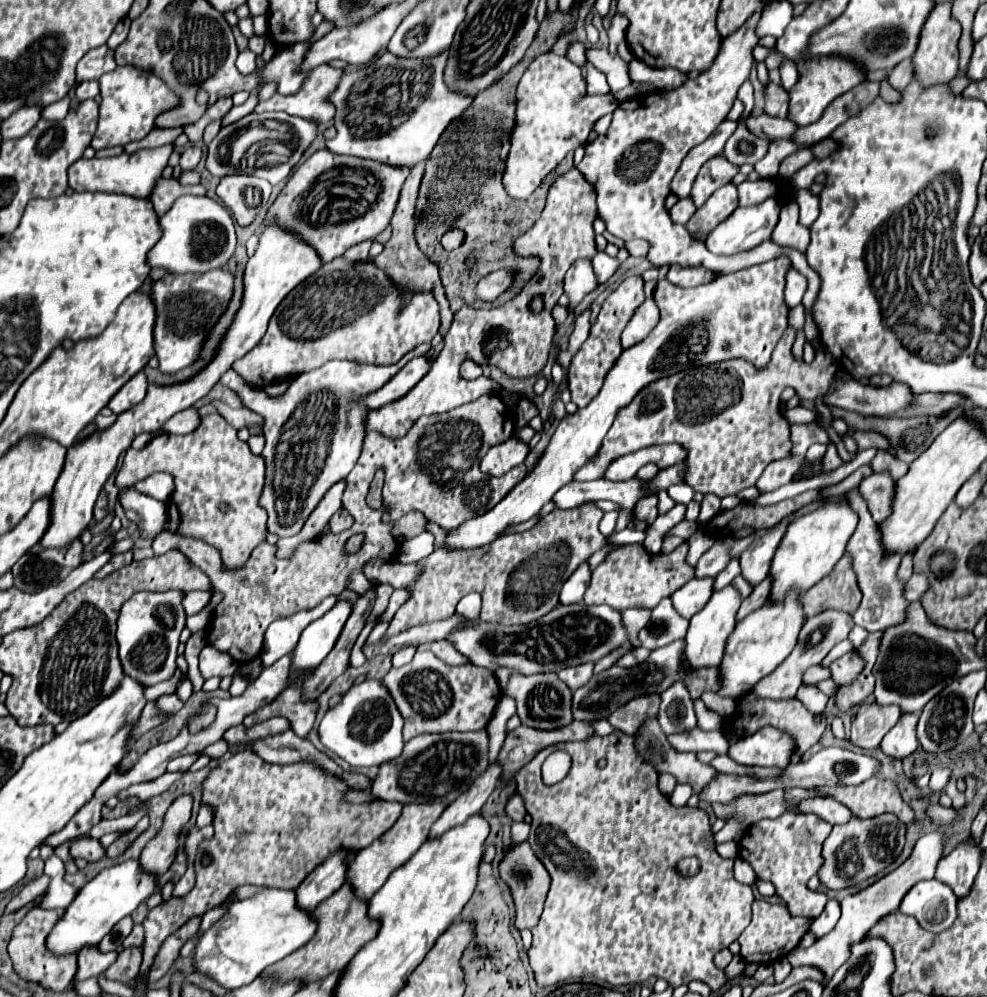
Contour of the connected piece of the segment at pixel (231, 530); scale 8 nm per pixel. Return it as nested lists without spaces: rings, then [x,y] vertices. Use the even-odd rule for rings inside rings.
[[[215,412],[215,414],[203,416],[199,428],[191,434],[185,434],[185,436],[173,434],[169,438],[161,438],[161,434],[159,434],[141,450],[129,448],[121,468],[117,472],[115,486],[127,488],[155,472],[167,472],[175,484],[175,488],[167,500],[169,532],[185,536],[185,538],[197,538],[197,540],[203,540],[203,542],[215,546],[221,552],[221,562],[223,562],[225,570],[241,568],[247,562],[247,558],[251,556],[253,548],[267,538],[267,534],[269,534],[267,512],[265,512],[265,508],[259,506],[259,494],[263,492],[263,482],[265,482],[263,456],[253,454],[249,450],[249,444],[241,442],[237,438],[237,430],[231,424],[227,424],[221,414]],[[221,502],[229,504],[229,510],[225,514],[221,514],[217,508]]]

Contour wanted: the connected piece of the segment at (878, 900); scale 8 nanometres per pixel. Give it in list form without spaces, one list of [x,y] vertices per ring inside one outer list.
[[[931,832],[931,834],[925,834],[917,840],[915,848],[913,848],[913,854],[893,872],[889,872],[887,876],[883,876],[881,880],[873,882],[871,886],[859,890],[857,894],[849,894],[843,898],[841,902],[841,918],[837,922],[837,926],[831,930],[831,934],[825,934],[823,938],[819,938],[811,948],[803,948],[803,946],[797,946],[795,950],[791,950],[789,954],[789,964],[793,968],[797,966],[815,966],[819,968],[825,978],[829,980],[835,970],[839,966],[843,966],[843,962],[847,962],[847,958],[851,956],[851,946],[859,940],[863,940],[863,936],[867,934],[867,930],[885,914],[897,910],[901,898],[905,896],[905,892],[919,880],[929,880],[933,878],[935,874],[935,866],[937,866],[937,860],[941,858],[943,854],[943,846],[941,846],[941,840],[943,836],[937,834],[937,832]]]

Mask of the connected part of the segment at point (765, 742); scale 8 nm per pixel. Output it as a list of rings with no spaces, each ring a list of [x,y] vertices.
[[[763,726],[729,746],[729,758],[745,766],[787,766],[791,752],[791,736],[773,726]]]

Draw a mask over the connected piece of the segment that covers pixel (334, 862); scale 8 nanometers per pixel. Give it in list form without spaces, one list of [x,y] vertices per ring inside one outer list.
[[[335,852],[331,858],[327,858],[321,866],[317,866],[303,886],[295,888],[297,894],[297,906],[303,912],[313,912],[323,900],[327,900],[331,894],[335,894],[343,882],[345,882],[345,870],[347,864],[343,862],[345,852]]]

